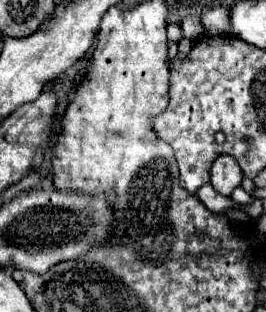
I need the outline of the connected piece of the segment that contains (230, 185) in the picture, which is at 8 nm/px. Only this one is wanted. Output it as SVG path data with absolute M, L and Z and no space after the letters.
M220 155L214 163L212 163L212 169L210 169L210 183L212 187L230 197L230 193L240 185L242 181L242 169L240 165L236 163L234 157L228 157L228 155Z

